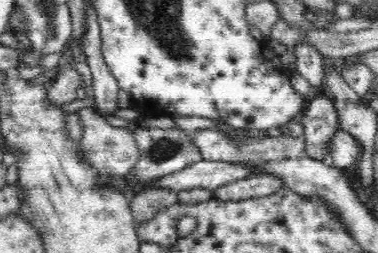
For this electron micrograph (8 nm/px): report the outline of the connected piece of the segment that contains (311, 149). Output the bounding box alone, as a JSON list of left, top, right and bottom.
[301,93,339,162]

